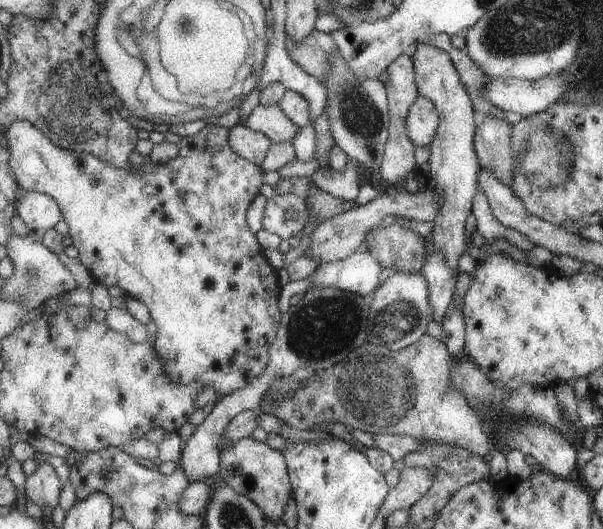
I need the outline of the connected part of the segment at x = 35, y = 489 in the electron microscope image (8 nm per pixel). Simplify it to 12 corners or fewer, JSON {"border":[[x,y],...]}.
{"border":[[39,462],[26,493],[40,507],[54,509],[62,490],[52,464]]}

